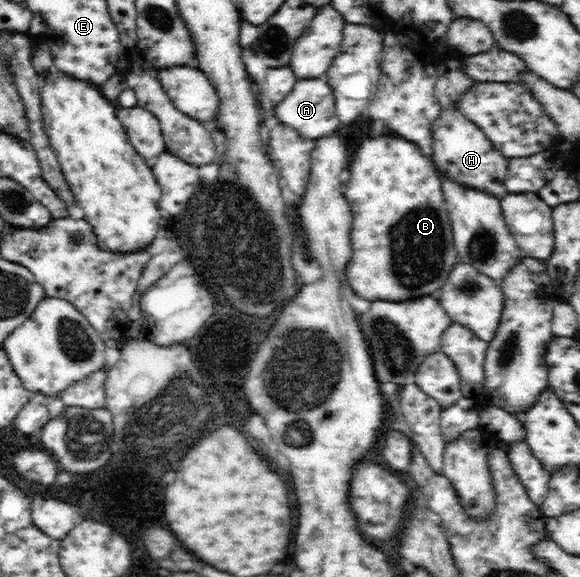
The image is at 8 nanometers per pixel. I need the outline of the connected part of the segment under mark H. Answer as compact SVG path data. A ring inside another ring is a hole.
M451 70L436 80L435 95L440 101L442 112L434 120L432 126L432 162L436 164L440 174L451 177L456 184L464 184L464 188L480 188L482 192L492 192L492 196L501 201L509 194L504 182L508 172L508 158L504 158L494 149L487 136L469 120L465 120L459 112L458 102L462 94L475 86L476 81L464 74L464 70Z

